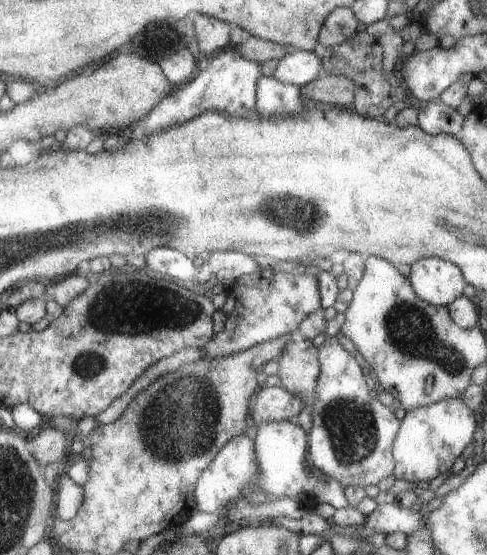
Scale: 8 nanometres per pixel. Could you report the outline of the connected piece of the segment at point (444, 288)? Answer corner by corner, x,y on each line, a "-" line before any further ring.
421,258
413,262
406,276
413,294
436,307
446,307
461,296
465,284
459,270
439,258

